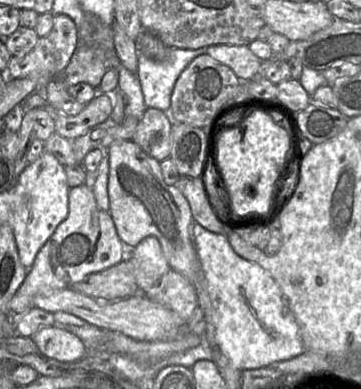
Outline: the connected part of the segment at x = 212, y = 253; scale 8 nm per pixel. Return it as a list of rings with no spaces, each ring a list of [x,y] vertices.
[[[195,223],[193,243],[207,281],[214,308],[214,337],[219,350],[239,370],[267,367],[275,362],[292,359],[305,351],[298,322],[279,285],[271,274],[255,262],[240,257],[225,234],[216,234]]]

